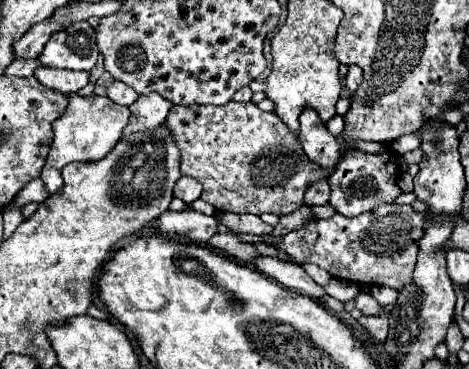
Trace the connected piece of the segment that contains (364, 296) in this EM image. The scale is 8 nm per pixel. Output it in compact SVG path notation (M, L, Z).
M360 292L356 298L354 298L354 302L356 302L356 306L358 306L358 310L362 312L362 314L378 314L380 310L382 310L382 306L368 294L368 292Z

